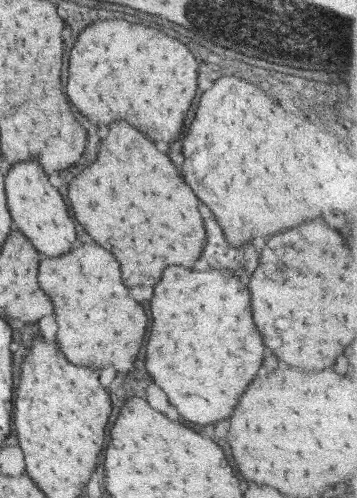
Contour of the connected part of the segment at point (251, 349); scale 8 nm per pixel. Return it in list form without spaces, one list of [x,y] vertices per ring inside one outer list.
[[[171,265],[165,269],[161,281],[155,285],[151,299],[151,337],[147,341],[147,371],[153,381],[169,395],[171,405],[179,415],[197,425],[211,425],[221,419],[229,419],[245,387],[255,379],[263,361],[263,341],[251,319],[249,291],[231,271],[187,271]]]

